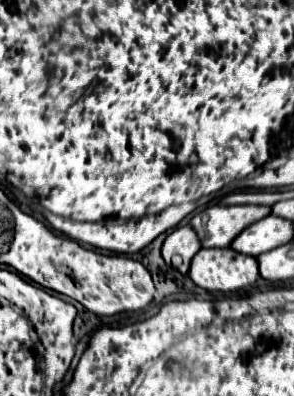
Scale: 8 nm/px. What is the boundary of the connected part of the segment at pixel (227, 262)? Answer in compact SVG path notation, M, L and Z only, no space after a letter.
M201 249L189 269L195 285L207 291L235 291L253 285L259 277L255 257L227 249Z

